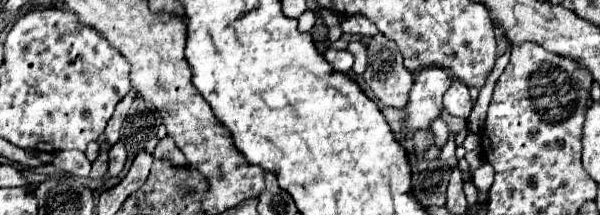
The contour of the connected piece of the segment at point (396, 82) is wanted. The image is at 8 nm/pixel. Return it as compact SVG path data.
M377 34L369 40L367 52L369 66L363 74L367 86L385 106L405 108L409 90L413 86L413 76L409 70L405 70L397 44L385 40L383 34Z

